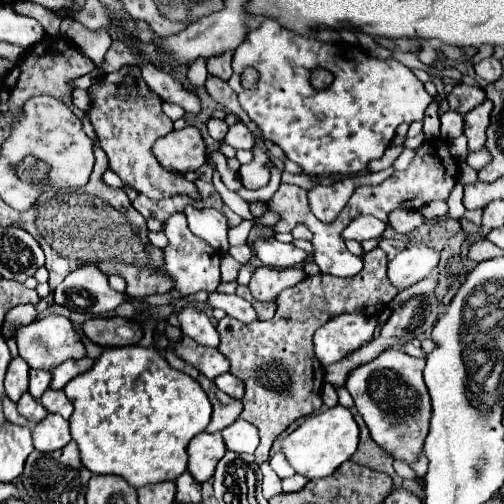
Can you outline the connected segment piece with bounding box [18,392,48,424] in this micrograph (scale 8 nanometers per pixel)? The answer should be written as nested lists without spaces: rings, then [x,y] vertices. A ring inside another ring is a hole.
[[[28,392],[26,394],[22,394],[22,398],[18,400],[18,412],[24,416],[24,418],[28,418],[30,422],[40,422],[40,420],[44,420],[46,418],[46,408],[38,402],[38,400],[34,400]]]

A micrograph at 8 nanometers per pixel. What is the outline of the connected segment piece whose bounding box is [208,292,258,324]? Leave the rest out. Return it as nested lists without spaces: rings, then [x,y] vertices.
[[[212,292],[210,298],[208,298],[210,306],[212,308],[220,308],[224,310],[228,316],[236,318],[238,322],[244,322],[244,324],[250,324],[250,322],[256,322],[258,320],[258,314],[256,310],[252,308],[252,304],[236,294],[218,294],[218,292]]]

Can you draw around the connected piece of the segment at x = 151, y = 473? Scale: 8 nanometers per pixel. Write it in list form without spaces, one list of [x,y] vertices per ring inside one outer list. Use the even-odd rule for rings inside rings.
[[[142,346],[106,348],[88,372],[66,384],[64,392],[74,404],[70,434],[80,448],[84,466],[88,466],[92,474],[122,476],[134,488],[176,480],[186,470],[188,442],[208,426],[212,414],[210,400],[194,378],[174,370],[154,348]]]

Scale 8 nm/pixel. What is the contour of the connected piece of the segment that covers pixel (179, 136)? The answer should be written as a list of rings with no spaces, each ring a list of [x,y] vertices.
[[[184,126],[182,130],[172,130],[162,136],[154,144],[154,154],[164,168],[186,174],[206,162],[206,144],[196,126]]]

